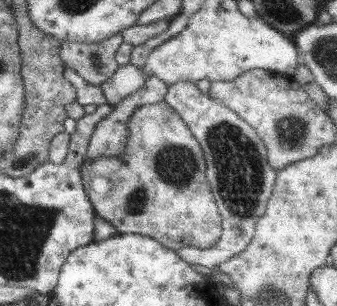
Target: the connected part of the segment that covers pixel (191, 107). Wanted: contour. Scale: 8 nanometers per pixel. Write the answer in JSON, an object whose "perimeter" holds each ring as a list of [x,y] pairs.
{"perimeter":[[[194,83],[168,86],[164,102],[177,112],[202,147],[206,178],[222,217],[222,234],[215,245],[202,251],[182,247],[176,252],[187,263],[211,269],[247,249],[255,233],[257,220],[266,212],[276,182],[276,171],[269,165],[268,151],[262,139],[235,111],[201,93]]]}

